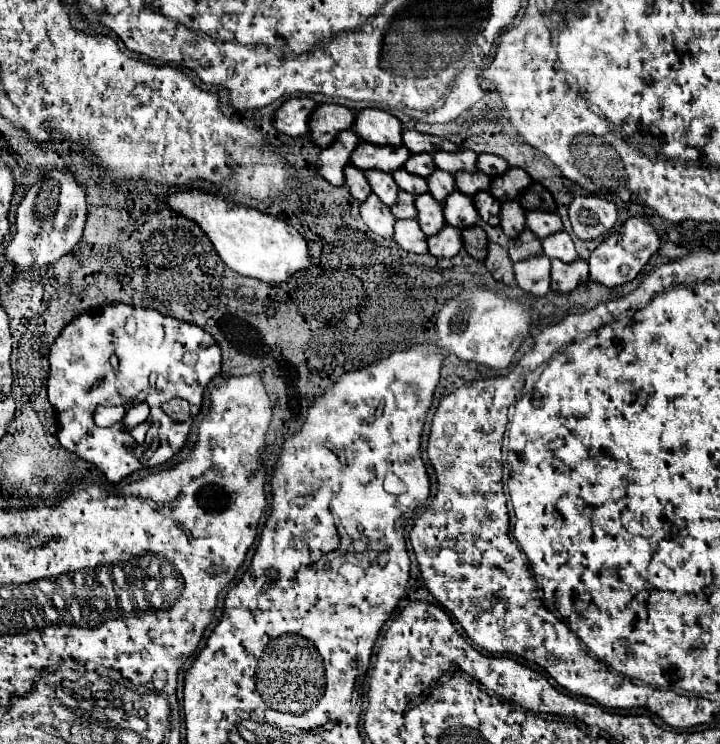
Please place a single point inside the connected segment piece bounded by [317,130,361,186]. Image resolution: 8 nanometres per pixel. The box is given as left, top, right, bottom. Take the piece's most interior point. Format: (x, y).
(330, 163)

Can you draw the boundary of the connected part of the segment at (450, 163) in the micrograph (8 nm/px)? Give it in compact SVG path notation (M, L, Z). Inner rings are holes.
M459 150L459 152L435 152L433 154L433 162L439 170L445 170L449 174L457 174L457 172L475 172L475 162L477 162L477 154L471 150Z

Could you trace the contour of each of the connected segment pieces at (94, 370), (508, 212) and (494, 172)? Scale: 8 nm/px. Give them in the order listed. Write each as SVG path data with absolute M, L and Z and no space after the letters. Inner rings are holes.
M111 304L111 306L101 306L95 314L81 314L81 316L77 316L77 318L73 318L73 322L71 324L67 324L63 330L61 330L61 334L57 336L57 340L53 342L53 346L51 346L51 352L49 352L49 366L51 366L51 372L49 372L49 382L47 382L47 394L49 394L49 402L51 402L51 406L55 408L55 414L57 414L57 420L59 420L59 428L57 428L57 438L59 438L59 442L61 442L61 446L63 448L67 448L67 450L71 450L71 452L75 452L77 456L81 456L83 460L87 460L87 462L93 462L103 474L105 474L105 478L111 482L111 484L117 484L119 480L123 480L125 476L129 476L131 472L135 472L135 470L141 470L141 468L145 468L145 466L151 466L151 444L153 444L153 440L155 438L159 438L159 446L155 448L155 452L157 452L157 462L167 462L169 458L173 458L181 448L183 448L183 444L185 444L185 440L187 440L187 436L189 436L189 422L173 422L165 412L163 412L163 404L165 402L169 402L171 398L183 398L183 400L187 400L189 402L189 406L191 406L191 416L195 416L197 412L199 412L199 408L201 408L201 398L203 398L203 390L205 390L205 386L211 382L211 378L215 376L215 374L219 374L219 370L221 370L221 350L219 350L219 346L217 346L217 342L215 342L215 338L211 336L211 334L207 334L203 328L199 328L199 326L195 326L193 322L183 322L183 320L177 320L177 318L171 318L171 316L165 316L165 314L159 314L157 310L151 310L151 308L143 308L143 306L127 306L127 304ZM111 356L117 356L117 360L119 360L119 366L117 366L117 372L111 368L111 364L109 364L109 358ZM151 374L155 374L155 384L151 384L149 382L149 376ZM103 382L103 388L105 388L105 402L111 402L111 400L115 400L115 402L111 402L111 404L107 405L123 405L129 400L135 400L137 396L137 392L139 390L149 390L149 396L147 396L147 404L151 406L151 430L147 432L147 438L145 438L145 444L141 444L141 446L137 446L137 442L129 436L129 432L125 430L125 428L121 428L121 426L109 426L109 428L97 428L95 424L93 424L93 412L95 412L95 408L98 405L106 405L99 404L97 402L97 394L93 394L93 388L95 386L99 386Z
M507 200L501 204L501 228L509 238L517 238L525 228L525 210L517 200Z
M479 154L479 162L477 162L477 168L489 176L499 176L503 172L509 170L507 162L499 156L493 156L493 154Z

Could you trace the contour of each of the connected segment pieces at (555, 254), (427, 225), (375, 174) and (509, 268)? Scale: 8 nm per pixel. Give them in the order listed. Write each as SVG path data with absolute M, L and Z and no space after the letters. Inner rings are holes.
M559 230L559 232L543 238L543 254L549 258L557 258L561 262L573 262L577 258L573 240L565 230Z
M429 192L415 198L415 208L417 208L417 222L427 236L435 234L439 226L445 226L443 208L439 202L435 202L435 198L431 198Z
M365 170L363 174L365 174L367 182L371 184L371 190L379 196L379 200L383 200L387 206L393 206L397 202L399 188L391 174L387 174L383 170Z
M489 244L489 254L485 258L485 266L487 270L493 274L495 280L503 282L503 284L515 284L513 278L513 262L507 254L507 250L499 244Z

